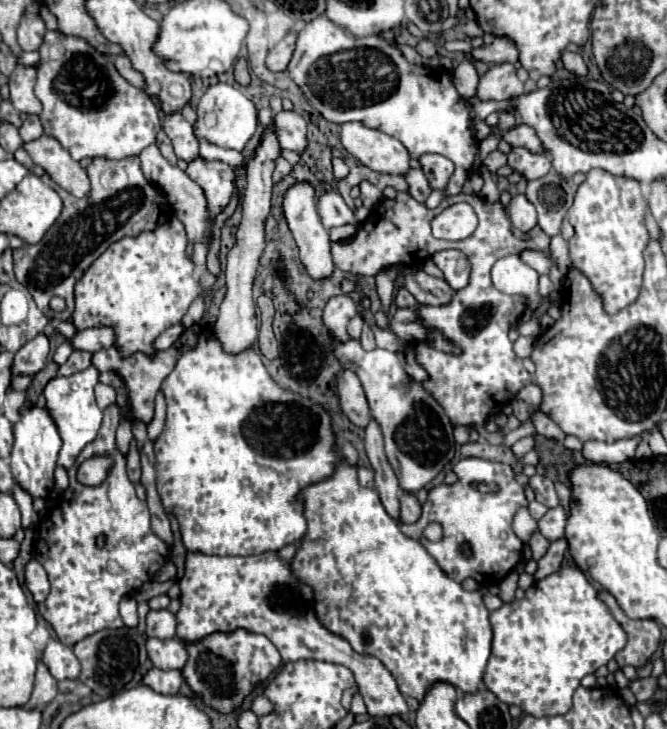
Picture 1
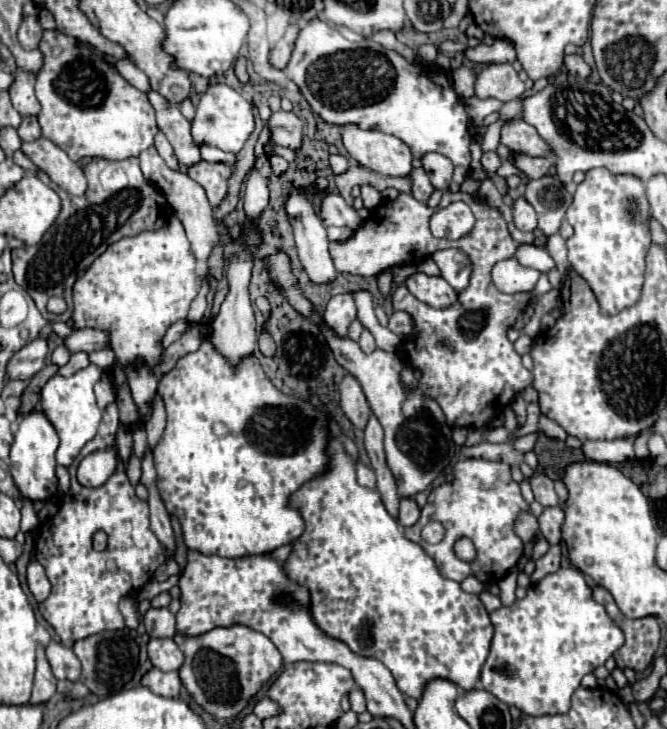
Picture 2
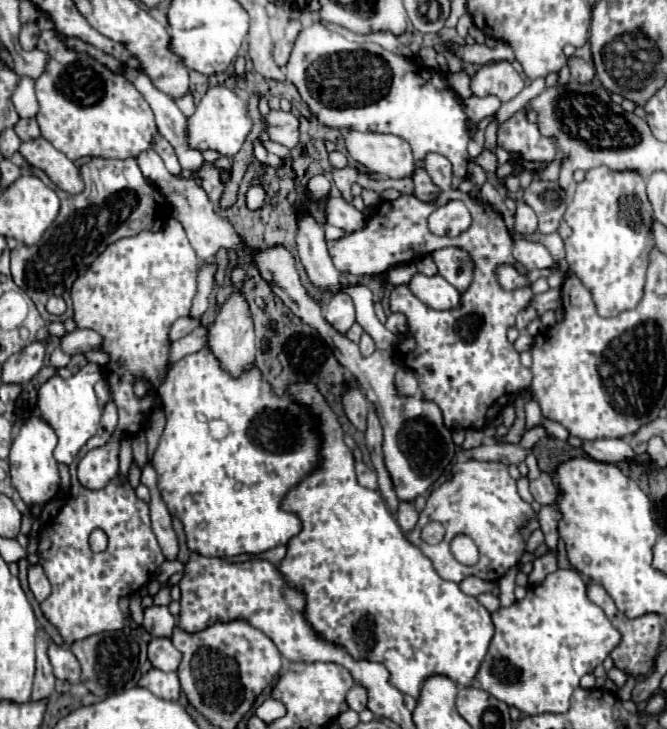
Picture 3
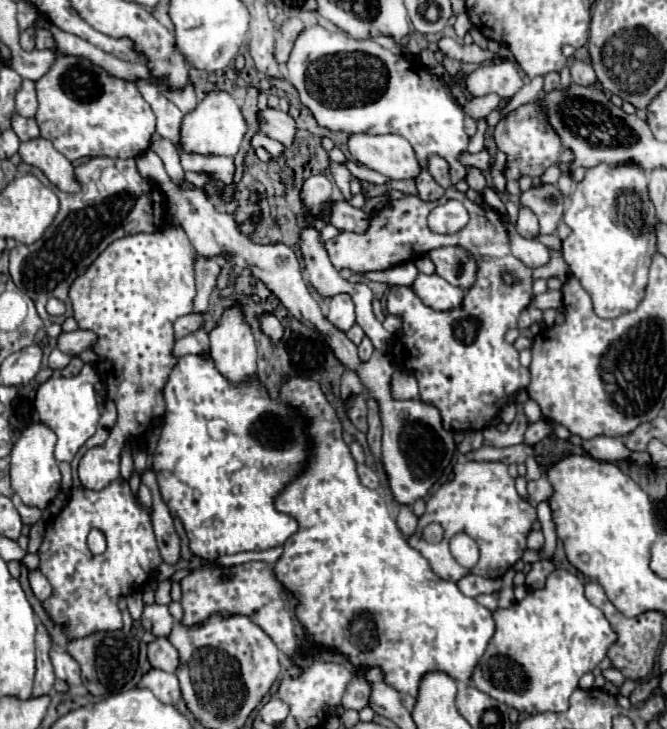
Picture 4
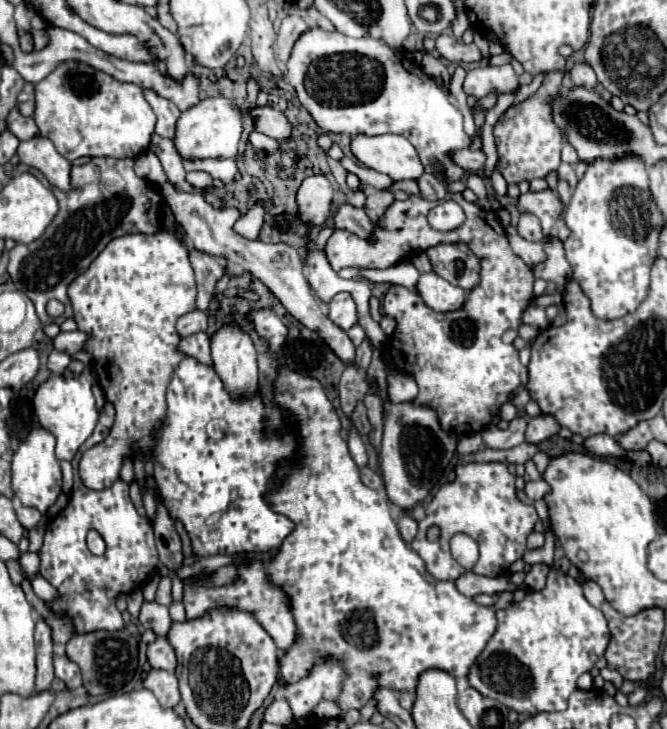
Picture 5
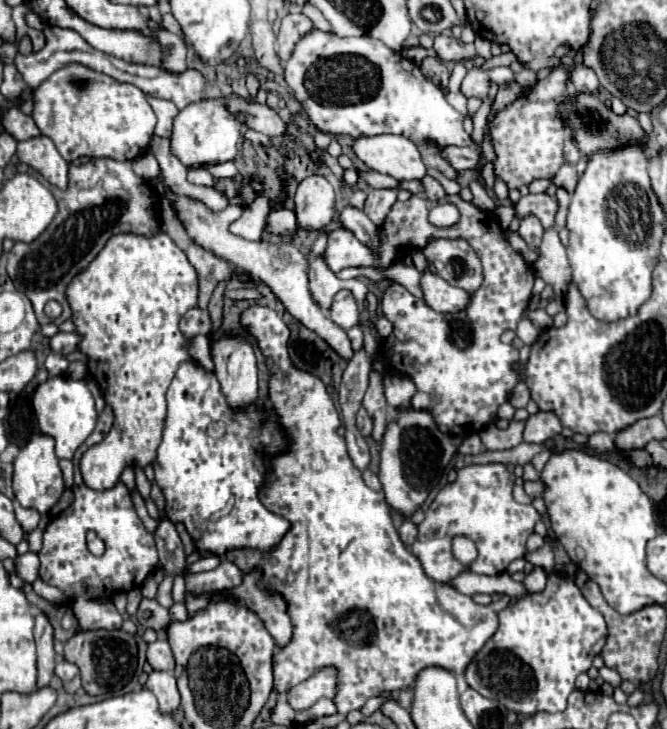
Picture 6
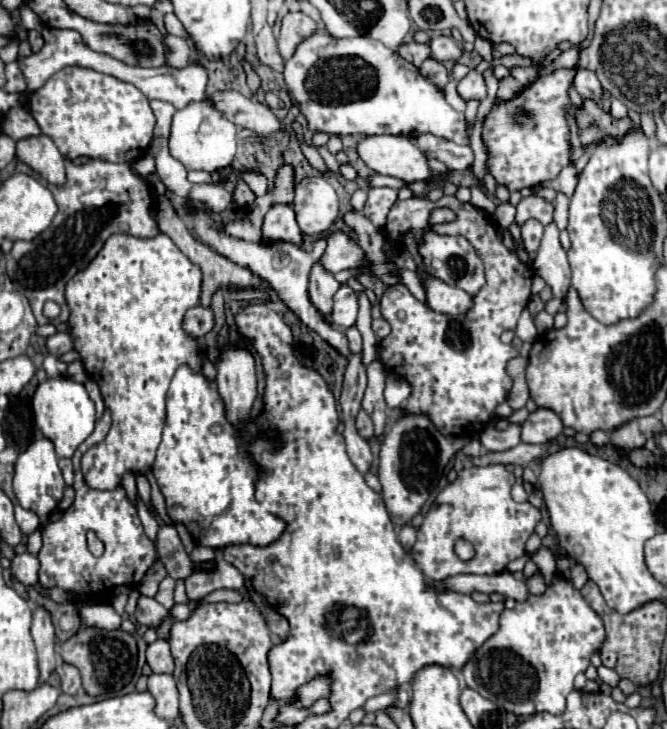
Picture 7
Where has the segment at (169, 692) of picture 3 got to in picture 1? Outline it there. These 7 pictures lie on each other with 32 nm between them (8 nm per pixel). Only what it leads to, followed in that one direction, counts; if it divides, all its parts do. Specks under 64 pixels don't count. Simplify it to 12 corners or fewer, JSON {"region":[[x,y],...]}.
{"region":[[150,668],[142,684],[158,694],[178,694],[180,670]]}

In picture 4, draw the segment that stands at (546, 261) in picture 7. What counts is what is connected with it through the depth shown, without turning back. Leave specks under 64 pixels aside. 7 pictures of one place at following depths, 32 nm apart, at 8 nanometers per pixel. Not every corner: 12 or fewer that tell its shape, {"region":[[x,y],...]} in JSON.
{"region":[[550,250],[550,262],[534,268],[536,278],[564,282],[570,268],[562,250]]}

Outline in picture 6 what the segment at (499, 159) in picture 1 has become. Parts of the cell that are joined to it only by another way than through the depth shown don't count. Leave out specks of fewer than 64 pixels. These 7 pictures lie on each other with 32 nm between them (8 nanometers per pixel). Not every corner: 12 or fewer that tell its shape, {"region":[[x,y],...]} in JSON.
{"region":[[446,146],[442,158],[456,170],[474,170],[472,146]]}

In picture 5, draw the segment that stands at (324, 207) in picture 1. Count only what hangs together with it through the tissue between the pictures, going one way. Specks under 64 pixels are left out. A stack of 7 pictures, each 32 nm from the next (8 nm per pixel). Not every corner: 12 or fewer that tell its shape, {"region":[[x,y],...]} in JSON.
{"region":[[342,204],[336,228],[368,240],[374,224],[362,208]]}

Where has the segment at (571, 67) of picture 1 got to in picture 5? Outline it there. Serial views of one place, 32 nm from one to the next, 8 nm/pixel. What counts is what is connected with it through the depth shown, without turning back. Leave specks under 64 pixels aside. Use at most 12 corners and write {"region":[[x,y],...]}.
{"region":[[574,64],[570,78],[578,88],[596,88],[596,74],[588,64]]}

